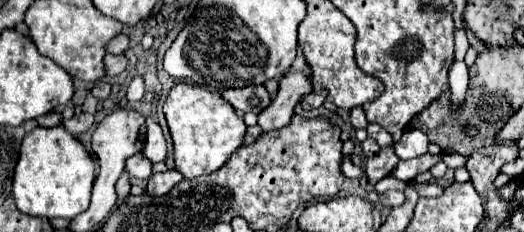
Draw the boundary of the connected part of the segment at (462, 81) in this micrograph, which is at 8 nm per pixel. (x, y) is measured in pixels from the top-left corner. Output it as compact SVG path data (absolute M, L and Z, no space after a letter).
M454 61L454 65L450 67L450 91L456 91L454 99L464 99L466 91L468 91L468 67L464 61Z

